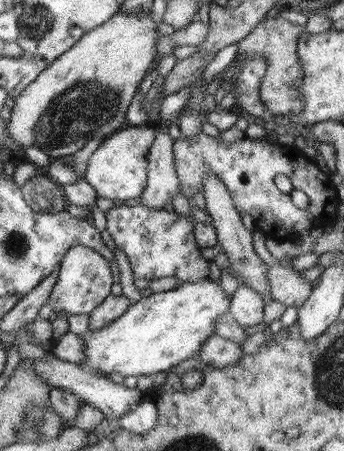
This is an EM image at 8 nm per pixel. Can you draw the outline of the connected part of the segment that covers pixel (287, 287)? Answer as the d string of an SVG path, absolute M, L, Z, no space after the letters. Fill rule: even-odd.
M268 266L267 281L273 300L288 307L301 308L312 292L311 282L301 277L303 272L291 267Z

